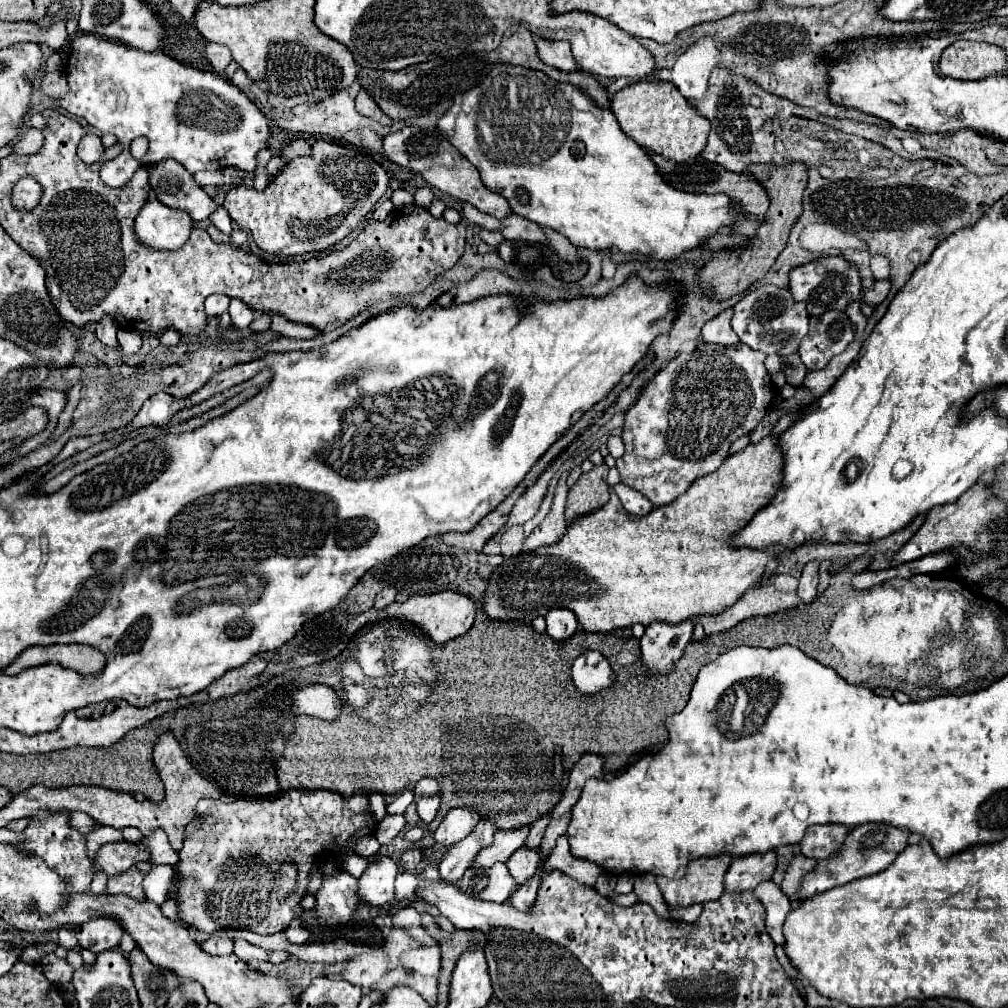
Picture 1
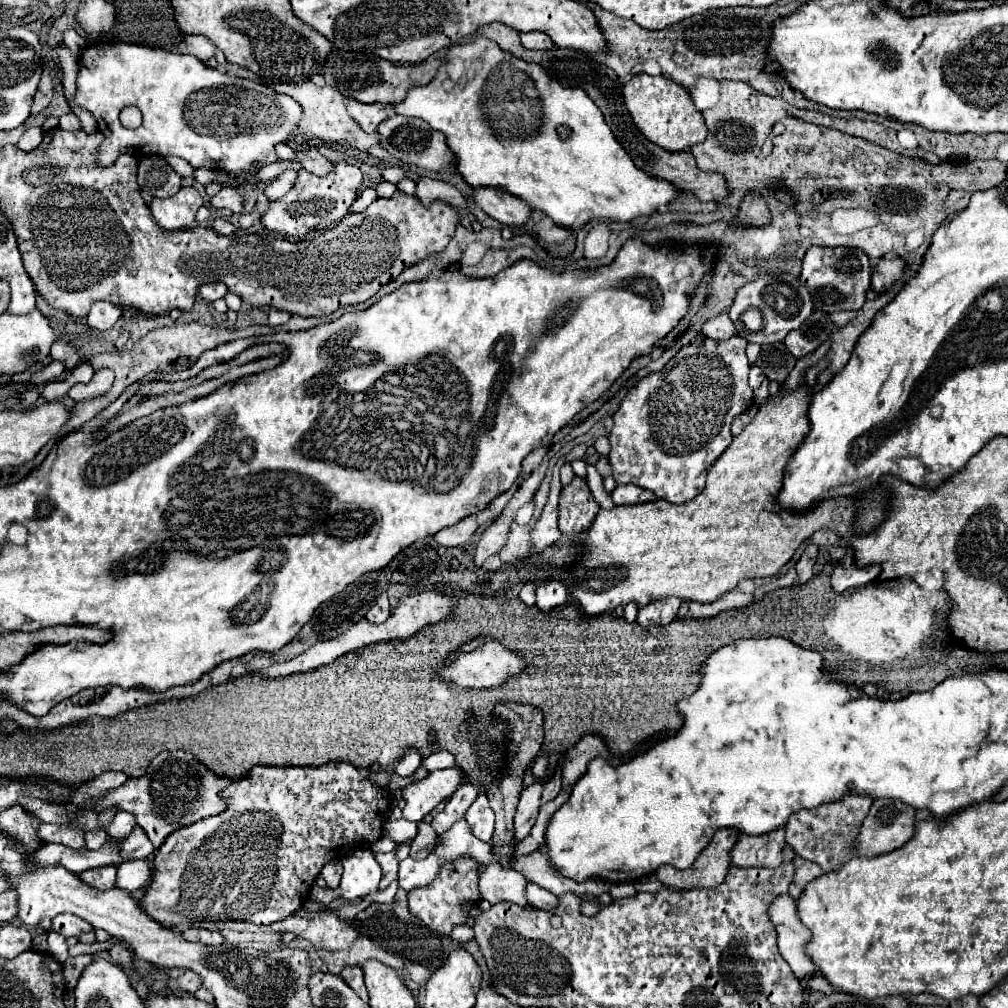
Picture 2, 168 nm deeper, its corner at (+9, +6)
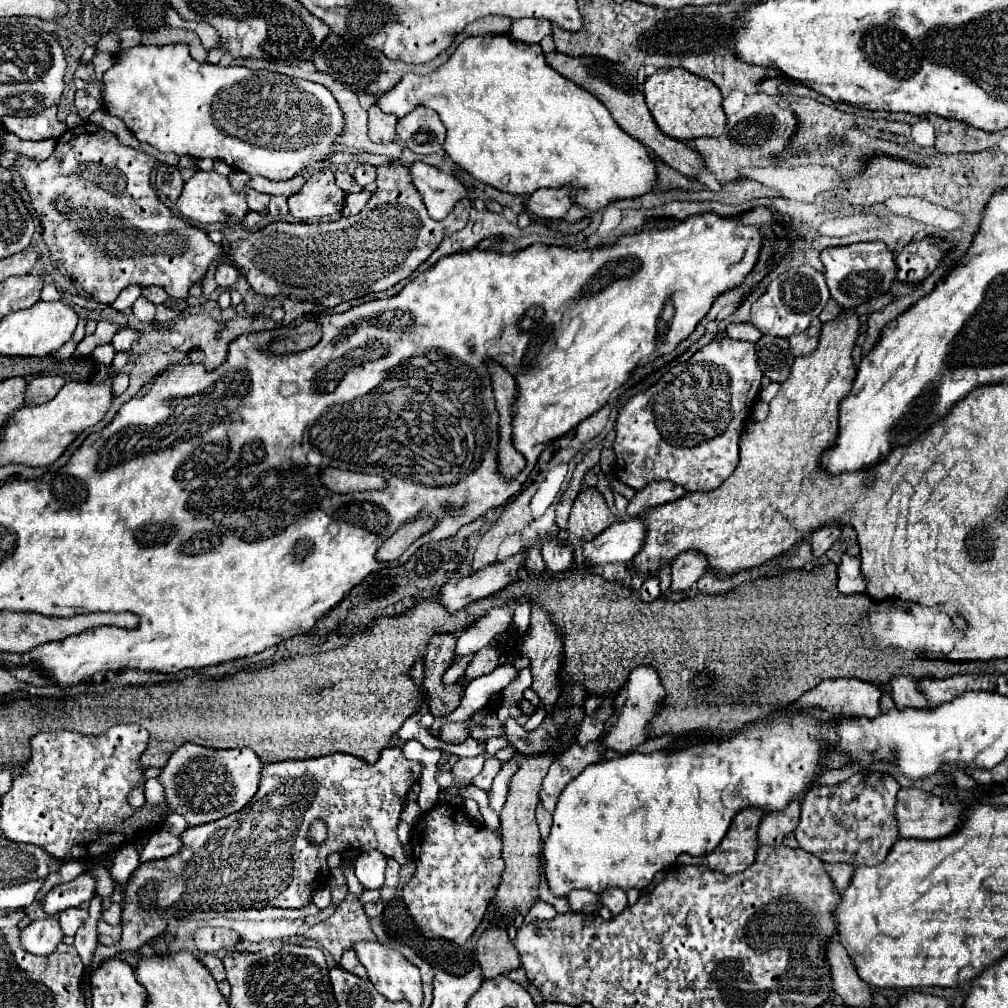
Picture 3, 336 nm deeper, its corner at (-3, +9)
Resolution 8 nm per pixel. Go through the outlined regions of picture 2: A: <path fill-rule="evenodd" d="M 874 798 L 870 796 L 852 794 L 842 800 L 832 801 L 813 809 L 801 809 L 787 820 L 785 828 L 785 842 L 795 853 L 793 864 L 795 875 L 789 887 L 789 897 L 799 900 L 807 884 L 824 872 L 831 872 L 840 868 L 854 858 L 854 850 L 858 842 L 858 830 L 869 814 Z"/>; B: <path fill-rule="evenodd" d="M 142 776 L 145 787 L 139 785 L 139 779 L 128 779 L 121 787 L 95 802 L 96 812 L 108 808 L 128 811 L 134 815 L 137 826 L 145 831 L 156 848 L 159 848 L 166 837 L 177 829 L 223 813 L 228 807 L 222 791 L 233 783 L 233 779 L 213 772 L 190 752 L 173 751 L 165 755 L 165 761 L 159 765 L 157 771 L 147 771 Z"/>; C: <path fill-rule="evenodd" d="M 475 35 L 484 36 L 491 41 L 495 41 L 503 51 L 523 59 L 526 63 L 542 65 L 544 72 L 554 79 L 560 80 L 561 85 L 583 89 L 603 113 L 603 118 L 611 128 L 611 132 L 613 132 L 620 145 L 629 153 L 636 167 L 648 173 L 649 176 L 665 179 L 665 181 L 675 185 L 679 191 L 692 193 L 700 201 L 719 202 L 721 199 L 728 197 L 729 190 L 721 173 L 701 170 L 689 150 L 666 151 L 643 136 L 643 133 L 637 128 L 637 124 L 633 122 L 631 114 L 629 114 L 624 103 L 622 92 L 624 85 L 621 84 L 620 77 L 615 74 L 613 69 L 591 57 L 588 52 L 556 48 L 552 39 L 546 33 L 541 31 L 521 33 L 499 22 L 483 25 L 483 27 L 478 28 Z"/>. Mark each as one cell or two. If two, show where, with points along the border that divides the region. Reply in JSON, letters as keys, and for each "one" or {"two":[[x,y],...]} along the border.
{"A":{"two":[[796,856],[798,855],[812,861],[823,872]]},"B":"one","C":{"two":[[519,32],[520,42],[526,48],[549,49],[554,47]]}}

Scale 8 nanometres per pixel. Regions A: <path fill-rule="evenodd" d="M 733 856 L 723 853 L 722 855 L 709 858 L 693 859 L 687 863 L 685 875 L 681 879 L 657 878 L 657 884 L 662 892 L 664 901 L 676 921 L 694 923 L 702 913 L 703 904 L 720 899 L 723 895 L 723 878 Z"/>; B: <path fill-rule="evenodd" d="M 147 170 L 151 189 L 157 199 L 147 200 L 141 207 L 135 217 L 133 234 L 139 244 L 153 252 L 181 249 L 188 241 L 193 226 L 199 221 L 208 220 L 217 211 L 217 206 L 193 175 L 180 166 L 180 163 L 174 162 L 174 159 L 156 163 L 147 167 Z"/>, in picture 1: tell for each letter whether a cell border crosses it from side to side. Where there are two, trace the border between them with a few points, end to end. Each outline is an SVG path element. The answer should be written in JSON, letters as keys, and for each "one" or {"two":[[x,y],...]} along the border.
{"A":{"two":[[702,904],[695,903],[679,909],[671,909]]},"B":{"two":[[157,200],[171,208],[183,210],[195,223]]}}

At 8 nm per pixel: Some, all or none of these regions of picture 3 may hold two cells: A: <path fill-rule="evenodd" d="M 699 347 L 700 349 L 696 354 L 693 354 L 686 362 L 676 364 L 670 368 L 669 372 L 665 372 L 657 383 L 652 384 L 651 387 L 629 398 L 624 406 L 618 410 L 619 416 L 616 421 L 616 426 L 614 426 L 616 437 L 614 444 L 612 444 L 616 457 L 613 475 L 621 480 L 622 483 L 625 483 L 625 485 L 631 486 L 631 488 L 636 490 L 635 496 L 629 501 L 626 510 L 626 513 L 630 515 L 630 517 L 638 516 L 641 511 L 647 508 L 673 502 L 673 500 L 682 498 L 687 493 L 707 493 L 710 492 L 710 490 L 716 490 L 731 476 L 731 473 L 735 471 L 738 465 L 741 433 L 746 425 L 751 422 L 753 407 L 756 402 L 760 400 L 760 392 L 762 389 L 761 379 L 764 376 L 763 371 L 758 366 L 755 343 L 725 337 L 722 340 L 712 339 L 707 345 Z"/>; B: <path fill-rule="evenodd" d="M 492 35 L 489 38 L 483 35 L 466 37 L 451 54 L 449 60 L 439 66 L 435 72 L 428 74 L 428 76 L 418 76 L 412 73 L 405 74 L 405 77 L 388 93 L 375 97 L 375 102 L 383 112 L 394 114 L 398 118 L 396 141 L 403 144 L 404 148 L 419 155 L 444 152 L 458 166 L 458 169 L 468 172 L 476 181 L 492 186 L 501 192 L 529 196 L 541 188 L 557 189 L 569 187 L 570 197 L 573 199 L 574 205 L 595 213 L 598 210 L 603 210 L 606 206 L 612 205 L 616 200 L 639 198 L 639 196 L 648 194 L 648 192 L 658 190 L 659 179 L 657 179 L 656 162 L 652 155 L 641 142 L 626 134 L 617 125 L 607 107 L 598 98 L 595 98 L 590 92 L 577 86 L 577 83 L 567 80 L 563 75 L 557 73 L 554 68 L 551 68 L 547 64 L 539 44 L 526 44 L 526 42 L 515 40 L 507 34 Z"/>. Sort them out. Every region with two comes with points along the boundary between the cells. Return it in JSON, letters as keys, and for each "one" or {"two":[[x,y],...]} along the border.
{"A":{"two":[[636,490],[649,481],[668,479],[680,485],[687,492]]},"B":{"two":[[398,119],[417,105],[434,109],[445,128],[445,139],[442,144],[443,151]]}}

